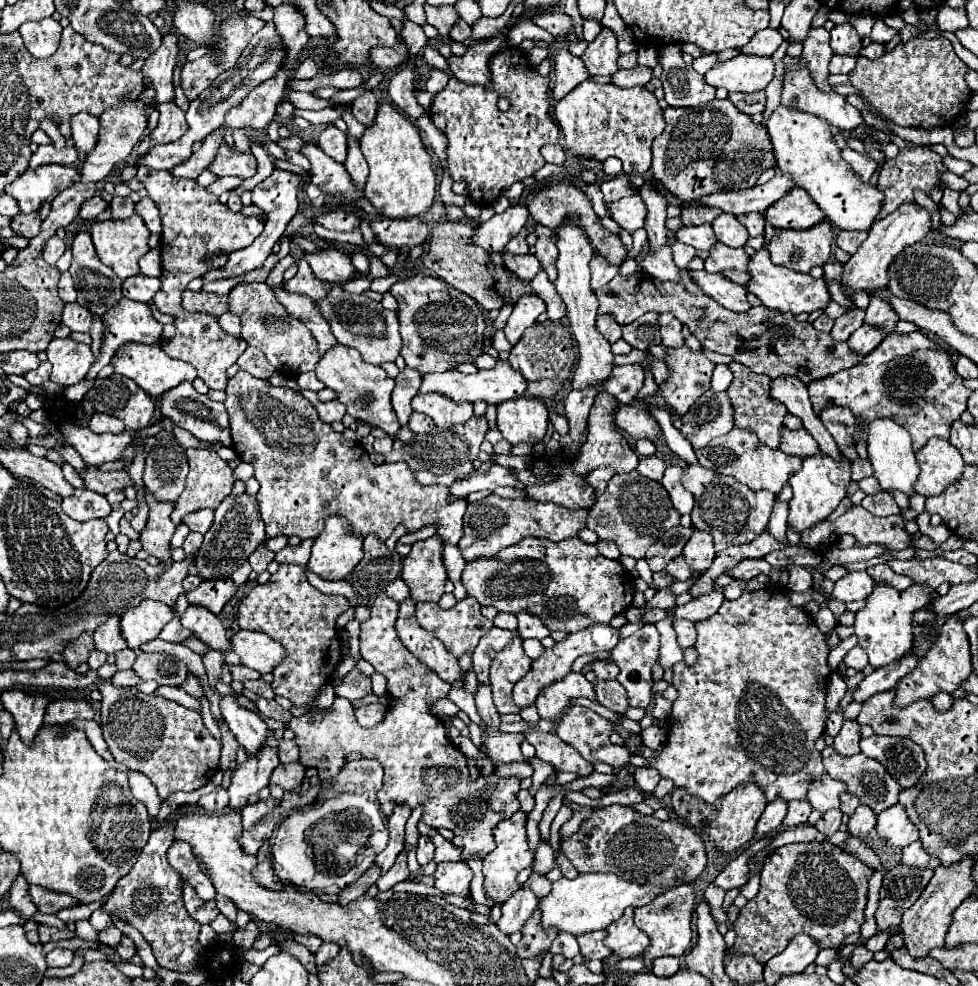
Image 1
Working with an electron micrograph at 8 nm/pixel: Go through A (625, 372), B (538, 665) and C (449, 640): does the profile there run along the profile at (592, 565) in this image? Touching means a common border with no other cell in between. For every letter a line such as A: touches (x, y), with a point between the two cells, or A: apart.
A: apart
B: touches (587, 626)
C: touches (474, 599)

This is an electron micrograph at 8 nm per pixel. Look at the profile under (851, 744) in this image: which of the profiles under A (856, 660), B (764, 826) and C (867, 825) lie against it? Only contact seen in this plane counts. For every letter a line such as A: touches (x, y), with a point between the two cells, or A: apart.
A: apart
B: apart
C: apart

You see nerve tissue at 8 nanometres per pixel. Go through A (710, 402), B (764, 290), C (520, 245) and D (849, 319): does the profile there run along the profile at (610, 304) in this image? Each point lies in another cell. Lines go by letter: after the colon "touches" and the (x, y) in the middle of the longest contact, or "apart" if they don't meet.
A: apart
B: touches (777, 310)
C: apart
D: touches (836, 339)

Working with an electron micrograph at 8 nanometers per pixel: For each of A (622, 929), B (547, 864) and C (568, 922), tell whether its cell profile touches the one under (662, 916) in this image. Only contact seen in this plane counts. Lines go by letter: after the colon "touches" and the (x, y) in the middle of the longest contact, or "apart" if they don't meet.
A: touches (642, 930)
B: apart
C: touches (651, 900)

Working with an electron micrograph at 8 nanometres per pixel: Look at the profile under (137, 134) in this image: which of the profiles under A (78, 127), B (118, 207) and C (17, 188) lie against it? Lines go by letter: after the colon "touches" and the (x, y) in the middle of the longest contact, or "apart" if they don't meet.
A: touches (96, 137)
B: apart
C: touches (79, 173)

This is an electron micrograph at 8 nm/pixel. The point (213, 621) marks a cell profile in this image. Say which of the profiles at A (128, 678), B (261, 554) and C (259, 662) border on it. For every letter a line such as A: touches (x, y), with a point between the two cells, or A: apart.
A: apart
B: apart
C: touches (235, 652)

